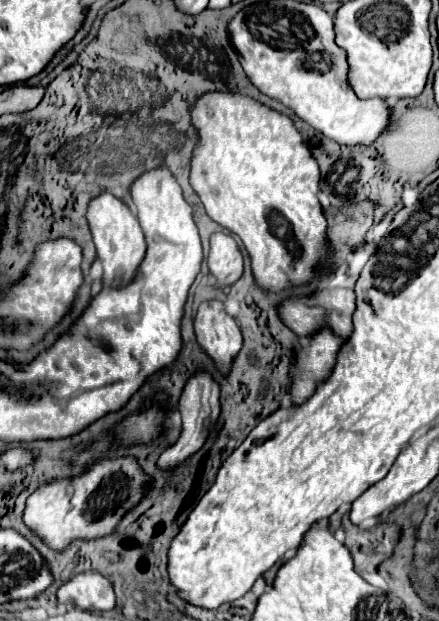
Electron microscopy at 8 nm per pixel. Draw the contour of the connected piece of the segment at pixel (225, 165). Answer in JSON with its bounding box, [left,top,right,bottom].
[190,92,334,292]

